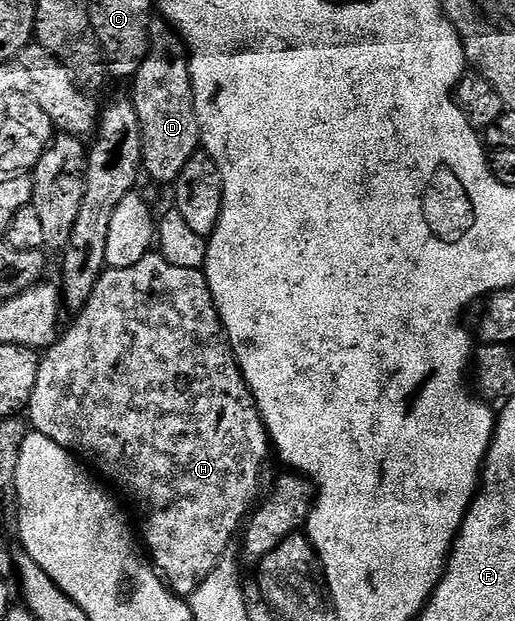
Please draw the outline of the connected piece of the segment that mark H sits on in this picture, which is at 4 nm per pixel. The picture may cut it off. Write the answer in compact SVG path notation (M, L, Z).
M151 251L144 259L140 259L140 263L132 263L132 267L107 268L100 275L88 303L75 317L78 318L75 319L74 326L67 333L65 330L45 350L43 357L46 358L39 363L38 374L35 377L33 374L28 398L28 414L30 413L30 421L34 424L31 425L33 432L52 439L52 443L77 454L87 466L95 465L104 476L114 480L115 487L134 504L134 509L138 512L142 537L150 548L148 557L154 568L165 578L172 592L183 599L189 598L198 589L198 584L218 566L218 562L229 550L226 548L229 547L234 532L236 537L240 526L247 520L255 504L254 496L258 493L258 476L261 475L262 464L266 461L266 449L268 453L266 425L262 422L250 388L246 386L246 380L238 366L238 358L234 356L230 342L222 332L222 321L214 306L205 272L202 269L173 266L157 252Z

